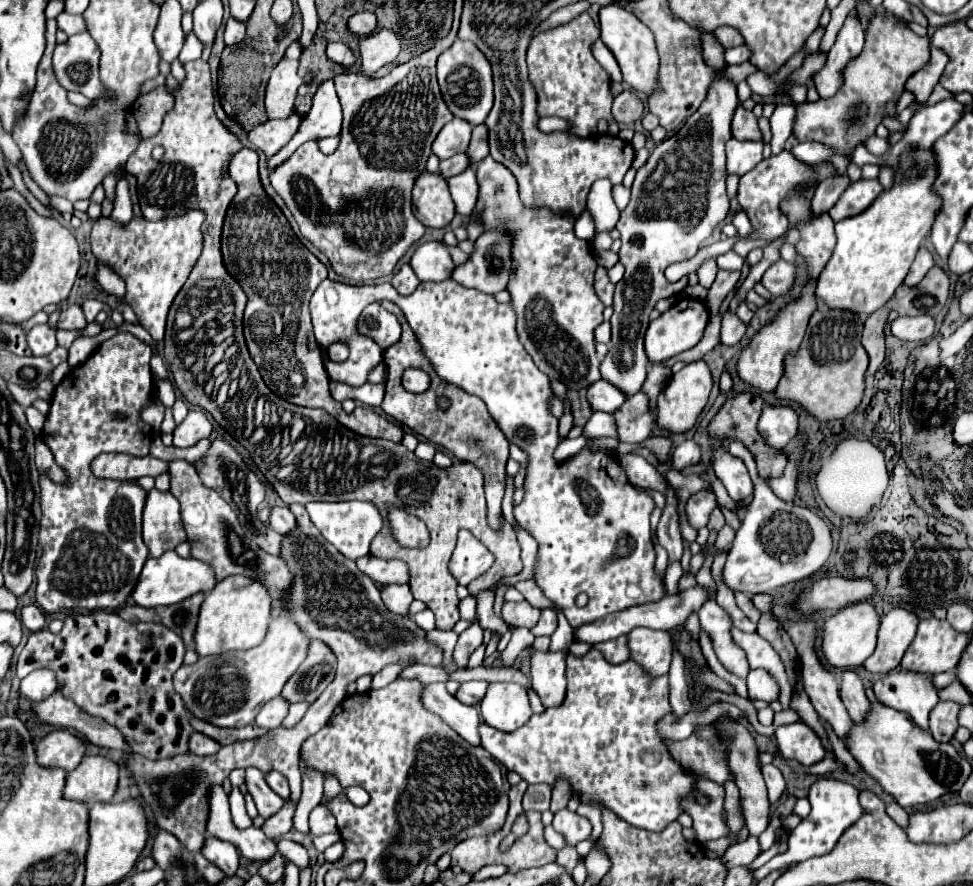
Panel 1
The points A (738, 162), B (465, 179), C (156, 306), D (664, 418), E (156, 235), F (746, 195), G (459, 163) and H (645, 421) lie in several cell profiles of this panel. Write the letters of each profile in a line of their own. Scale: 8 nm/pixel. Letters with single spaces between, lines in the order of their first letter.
A
B
C E
D
F
G
H

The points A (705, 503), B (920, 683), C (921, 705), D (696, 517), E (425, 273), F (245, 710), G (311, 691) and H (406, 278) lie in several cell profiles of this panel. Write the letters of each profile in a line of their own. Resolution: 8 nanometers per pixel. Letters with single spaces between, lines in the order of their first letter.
A D
B C
E
F
G
H

